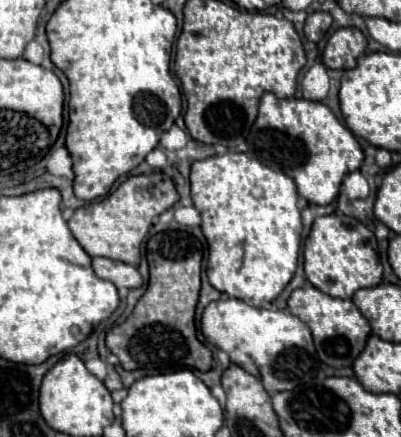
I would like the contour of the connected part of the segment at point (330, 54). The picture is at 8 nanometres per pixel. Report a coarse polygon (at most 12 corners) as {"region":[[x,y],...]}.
{"region":[[339,28],[329,36],[321,62],[349,70],[365,52],[359,28]]}

